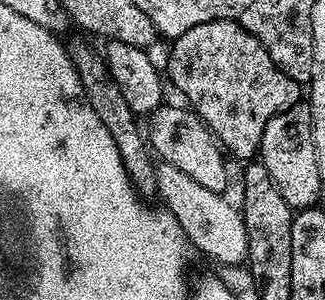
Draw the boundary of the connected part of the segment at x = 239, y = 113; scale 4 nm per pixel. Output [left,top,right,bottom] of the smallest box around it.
[168,20,302,160]

